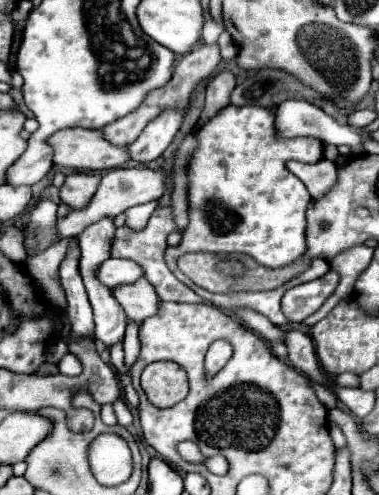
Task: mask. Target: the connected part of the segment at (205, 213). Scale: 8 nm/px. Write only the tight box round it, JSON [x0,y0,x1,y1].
[166,106,330,326]

